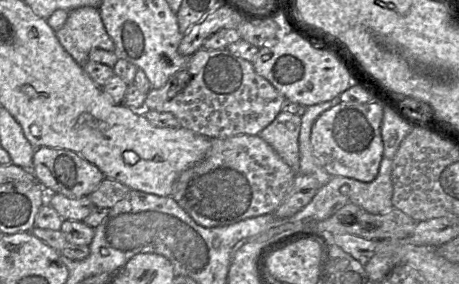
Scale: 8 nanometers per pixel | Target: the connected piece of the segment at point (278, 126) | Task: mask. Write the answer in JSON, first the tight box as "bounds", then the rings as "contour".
{"bounds":[258,111,300,174],"contour":[[[280,111],[275,119],[258,134],[295,174],[300,173],[298,145],[300,126],[299,115]]]}

